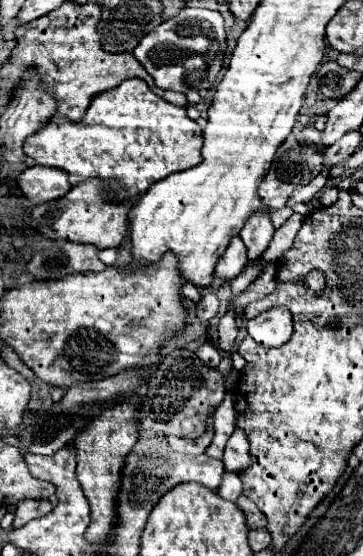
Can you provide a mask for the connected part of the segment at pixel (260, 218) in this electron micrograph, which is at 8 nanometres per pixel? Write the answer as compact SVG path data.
M256 213L248 219L248 223L244 225L244 229L240 231L240 237L248 249L248 263L246 265L252 265L256 259L262 257L262 253L266 251L270 239L274 235L274 227L268 219L266 213Z

